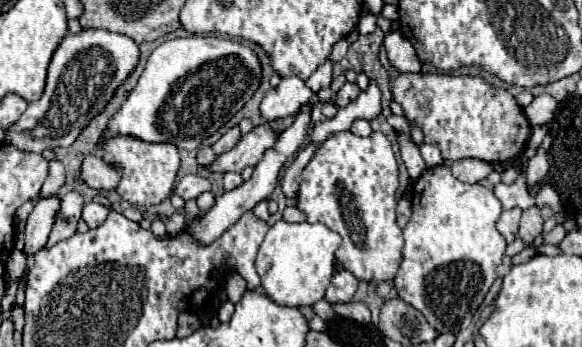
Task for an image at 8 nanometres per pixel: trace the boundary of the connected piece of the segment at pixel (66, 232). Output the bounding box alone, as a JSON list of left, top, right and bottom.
[45,191,85,249]

